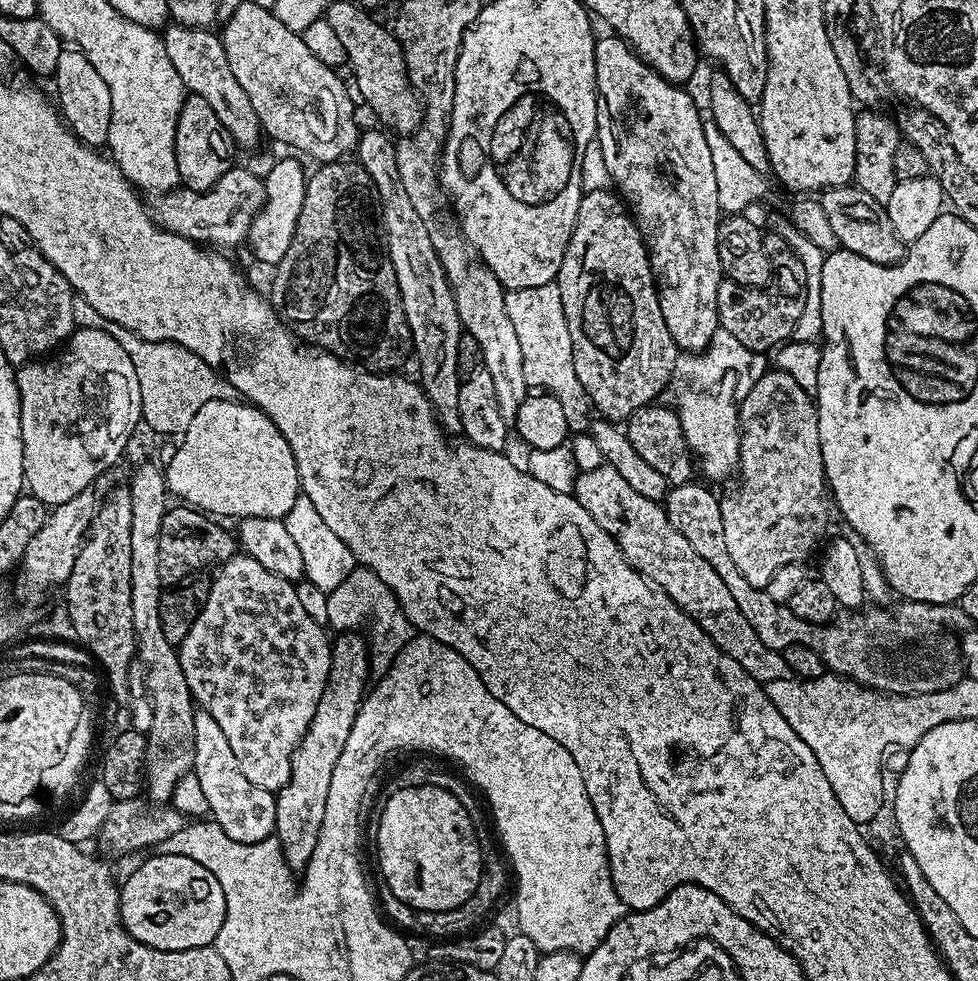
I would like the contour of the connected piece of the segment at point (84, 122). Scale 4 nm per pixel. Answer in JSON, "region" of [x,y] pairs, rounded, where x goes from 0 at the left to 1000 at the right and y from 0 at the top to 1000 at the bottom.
{"region":[[[65,51],[59,59],[55,85],[57,85],[56,101],[59,103],[59,113],[65,119],[65,125],[86,147],[90,147],[93,151],[105,152],[110,146],[112,137],[115,105],[112,91],[108,88],[108,84],[104,84],[100,71],[92,67],[92,63],[81,51]]]}

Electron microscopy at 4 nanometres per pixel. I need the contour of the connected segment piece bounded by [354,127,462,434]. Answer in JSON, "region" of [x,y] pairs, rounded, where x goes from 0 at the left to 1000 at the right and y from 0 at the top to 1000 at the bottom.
{"region":[[[384,130],[378,131],[377,135],[376,131],[369,134],[362,159],[372,170],[374,177],[378,177],[389,199],[389,223],[393,246],[397,248],[397,262],[407,283],[411,316],[415,320],[415,328],[421,341],[423,367],[429,370],[427,390],[438,403],[438,409],[442,411],[442,417],[446,419],[446,426],[455,441],[470,442],[472,430],[468,422],[468,398],[472,385],[468,381],[468,345],[472,335],[468,312],[452,275],[452,267],[448,259],[444,259],[444,247],[440,247],[438,225],[427,222],[427,214],[423,214],[419,201],[411,190],[411,181],[407,181],[402,140],[396,134]]]}

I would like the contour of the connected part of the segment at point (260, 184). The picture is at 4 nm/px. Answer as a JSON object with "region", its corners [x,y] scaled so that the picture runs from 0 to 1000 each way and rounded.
{"region":[[[238,169],[219,186],[219,190],[210,196],[195,196],[194,193],[185,191],[183,194],[177,194],[171,198],[165,199],[164,204],[157,208],[157,223],[164,231],[174,234],[191,245],[198,245],[206,251],[225,251],[221,249],[230,249],[237,253],[240,249],[248,250],[254,244],[254,235],[260,226],[260,222],[265,218],[266,212],[270,209],[270,185],[267,180],[261,179],[257,170]]]}

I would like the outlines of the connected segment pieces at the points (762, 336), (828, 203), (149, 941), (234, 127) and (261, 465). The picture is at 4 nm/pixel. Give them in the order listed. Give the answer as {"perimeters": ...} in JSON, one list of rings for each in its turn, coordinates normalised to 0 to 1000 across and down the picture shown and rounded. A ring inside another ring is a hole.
{"perimeters":[[[[814,275],[804,279],[792,286],[791,292],[784,294],[764,294],[755,287],[740,283],[734,292],[734,324],[736,333],[742,340],[751,340],[759,353],[763,353],[772,359],[782,361],[798,355],[800,351],[811,346],[816,324],[820,324],[820,316],[824,312],[824,300],[822,299],[824,286],[822,278]]],[[[874,190],[844,192],[837,197],[836,205],[862,256],[872,257],[899,269],[918,269],[924,264],[926,250],[918,243],[918,239],[914,239],[907,211],[890,202],[890,198]]],[[[173,869],[157,872],[130,895],[128,902],[126,900],[123,930],[127,946],[139,959],[158,967],[194,968],[214,965],[227,948],[231,932],[231,915],[227,911],[227,903],[223,903],[223,895],[219,895],[211,883],[202,883],[202,879],[193,873]]],[[[179,22],[167,30],[166,40],[174,64],[178,71],[182,71],[182,80],[186,80],[189,91],[195,97],[206,98],[215,104],[219,116],[223,116],[223,124],[231,128],[237,144],[249,152],[258,151],[268,143],[266,121],[264,116],[260,116],[260,108],[256,108],[256,100],[252,100],[252,92],[243,88],[243,80],[239,80],[231,63],[228,40],[213,29],[192,29]]],[[[240,407],[216,408],[207,414],[207,418],[202,418],[202,422],[198,422],[198,430],[187,441],[185,449],[188,450],[185,451],[184,458],[177,463],[176,470],[170,473],[173,503],[182,508],[184,499],[183,509],[189,515],[202,518],[221,528],[259,526],[289,530],[297,516],[301,516],[301,512],[309,504],[301,463],[292,446],[288,446],[284,434],[280,434],[280,430],[267,416]]]]}

